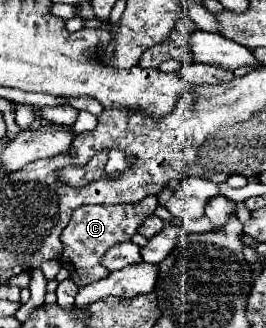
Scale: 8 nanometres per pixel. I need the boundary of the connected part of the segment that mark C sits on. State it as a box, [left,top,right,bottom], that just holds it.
[60,195,158,287]

